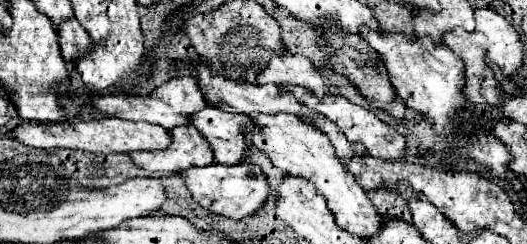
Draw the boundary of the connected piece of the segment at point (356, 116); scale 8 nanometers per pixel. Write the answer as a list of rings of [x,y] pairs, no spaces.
[[[285,85],[283,93],[291,93],[293,97],[297,97],[297,101],[309,109],[313,109],[317,115],[323,115],[325,119],[333,121],[351,143],[361,143],[367,151],[367,155],[377,157],[377,159],[385,159],[385,161],[403,161],[405,157],[405,137],[401,133],[397,133],[393,127],[389,127],[387,123],[379,121],[369,109],[359,107],[351,101],[347,101],[341,95],[325,95],[323,99],[315,97],[313,93],[305,91],[303,87],[293,87],[293,85]]]

